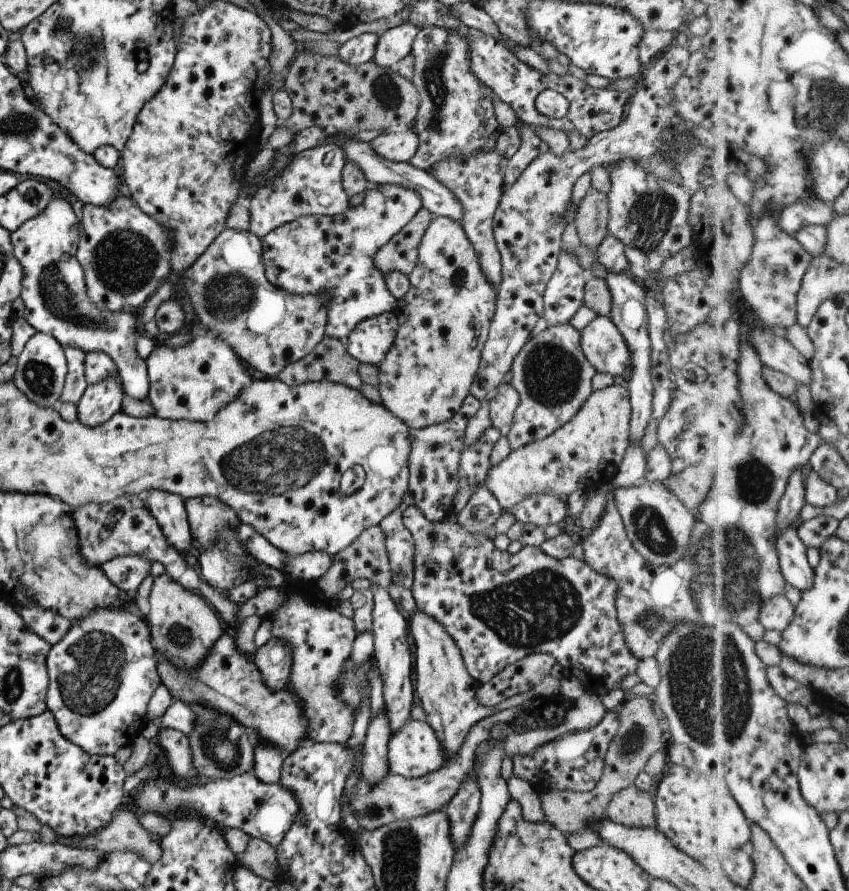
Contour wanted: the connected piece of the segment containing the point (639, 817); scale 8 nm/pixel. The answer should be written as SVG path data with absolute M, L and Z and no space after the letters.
M631 785L616 792L606 808L611 822L630 828L656 828L655 804L648 791Z

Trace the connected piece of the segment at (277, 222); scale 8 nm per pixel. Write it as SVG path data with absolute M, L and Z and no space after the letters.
M326 143L294 155L294 158L274 176L274 180L258 187L247 200L252 222L249 232L265 238L272 230L303 215L338 215L350 209L350 199L342 188L341 179L347 164L342 146Z

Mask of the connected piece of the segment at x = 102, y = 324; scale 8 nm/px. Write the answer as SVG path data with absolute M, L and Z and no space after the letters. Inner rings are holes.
M57 197L52 198L52 202L38 216L26 220L23 226L10 234L14 258L22 266L24 274L20 292L20 298L25 307L23 318L37 332L54 336L62 348L75 347L84 353L101 351L108 354L116 364L124 394L128 394L134 400L144 400L148 397L150 388L146 362L136 352L137 338L142 331L137 325L138 311L100 311L88 300L84 270L75 258L80 236L81 220L78 205Z

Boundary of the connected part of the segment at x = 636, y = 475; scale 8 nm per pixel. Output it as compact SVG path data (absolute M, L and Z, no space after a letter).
M629 444L618 473L612 481L612 486L630 487L642 486L648 482L646 479L645 467L647 464L644 458L644 450L641 444Z

